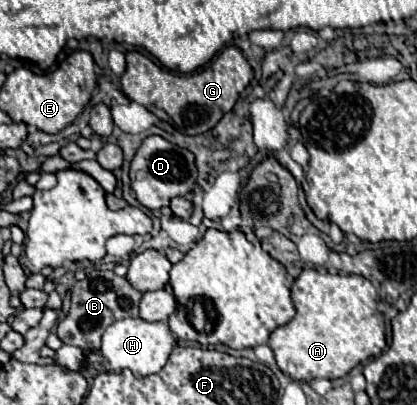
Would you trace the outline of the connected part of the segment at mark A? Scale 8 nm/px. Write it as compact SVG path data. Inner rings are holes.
M307 268L299 274L299 278L291 286L291 300L295 304L295 318L285 326L279 326L269 336L269 348L275 352L277 366L291 376L293 380L311 382L315 378L343 378L349 374L357 364L367 358L379 356L385 350L385 322L383 314L377 312L377 290L375 286L361 276L349 274L329 274L325 270Z

